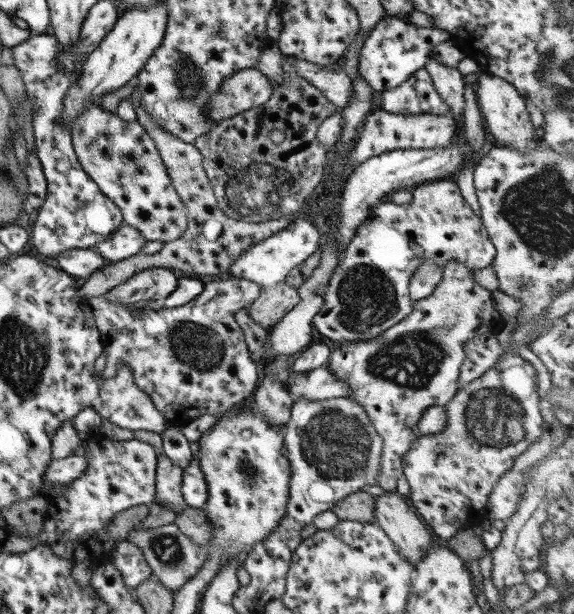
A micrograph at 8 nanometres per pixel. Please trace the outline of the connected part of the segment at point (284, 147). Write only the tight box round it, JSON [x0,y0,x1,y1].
[190,55,337,223]

